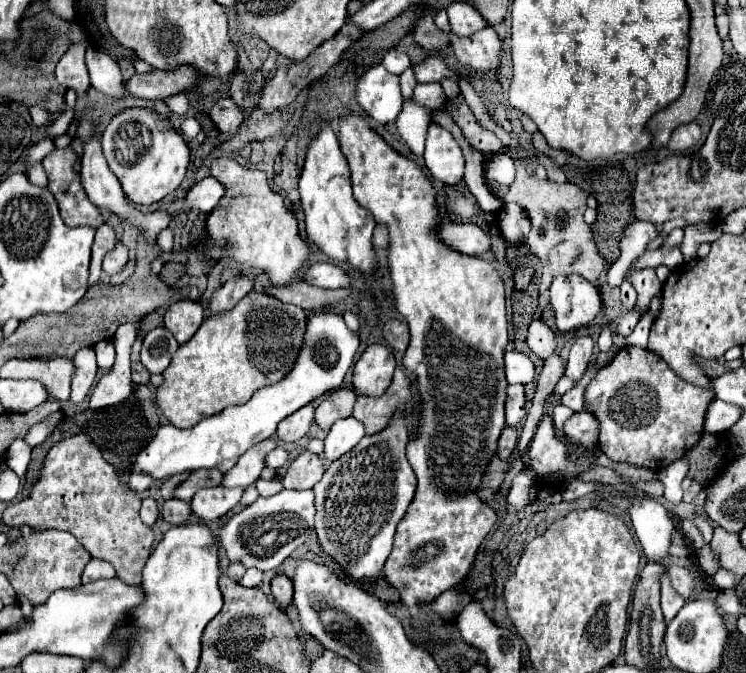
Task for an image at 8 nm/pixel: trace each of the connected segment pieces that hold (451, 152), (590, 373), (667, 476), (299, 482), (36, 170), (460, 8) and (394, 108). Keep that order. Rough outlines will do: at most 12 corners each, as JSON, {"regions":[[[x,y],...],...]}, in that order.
{"regions":[[[437,123],[427,129],[425,165],[431,177],[455,185],[463,153]],[[593,362],[584,373],[577,386],[562,397],[563,405],[574,412],[584,406],[583,393],[598,371]],[[687,455],[659,471],[665,485],[665,499],[683,501],[681,481],[687,477]],[[303,451],[287,469],[285,489],[313,489],[323,477],[317,455]],[[41,163],[29,169],[32,184],[48,186],[48,178]],[[467,1],[447,7],[451,31],[471,37],[487,25]],[[371,67],[357,83],[359,105],[379,123],[397,119],[399,75]]]}

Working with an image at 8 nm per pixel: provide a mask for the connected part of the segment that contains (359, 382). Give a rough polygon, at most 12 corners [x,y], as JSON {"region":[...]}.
{"region":[[369,345],[353,367],[353,389],[381,395],[391,383],[395,357]]}

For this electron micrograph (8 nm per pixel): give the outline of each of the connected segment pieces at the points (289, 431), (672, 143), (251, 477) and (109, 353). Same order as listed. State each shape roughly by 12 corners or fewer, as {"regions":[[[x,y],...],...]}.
{"regions":[[[313,403],[285,417],[277,437],[289,443],[311,427]],[[691,121],[671,133],[669,149],[685,151],[701,139],[701,127]],[[275,439],[251,447],[223,475],[225,487],[255,483]],[[111,339],[97,343],[97,365],[113,367],[115,347]]]}

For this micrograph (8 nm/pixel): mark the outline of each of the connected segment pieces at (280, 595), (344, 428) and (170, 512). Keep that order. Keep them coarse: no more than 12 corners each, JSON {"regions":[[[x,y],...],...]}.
{"regions":[[[285,573],[271,581],[271,593],[281,605],[291,603],[293,583]],[[355,417],[337,421],[325,437],[331,461],[349,453],[365,429]],[[179,499],[163,501],[161,517],[171,525],[189,519],[191,507]]]}

